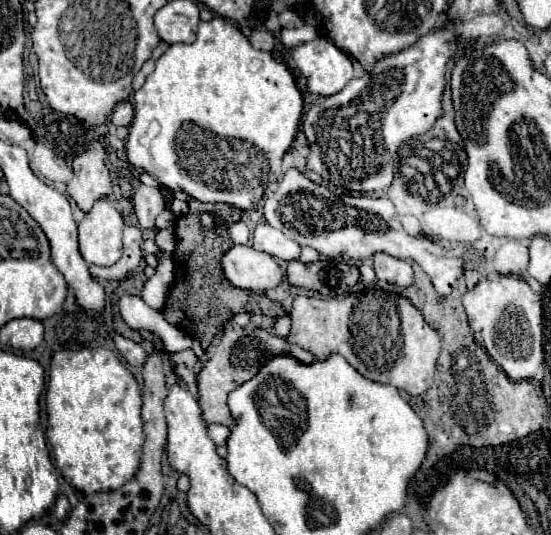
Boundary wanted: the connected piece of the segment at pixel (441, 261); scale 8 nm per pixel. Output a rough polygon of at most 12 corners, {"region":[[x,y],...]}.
{"region":[[289,168],[269,226],[333,260],[413,260],[447,298],[465,260],[409,236],[389,198]]}

